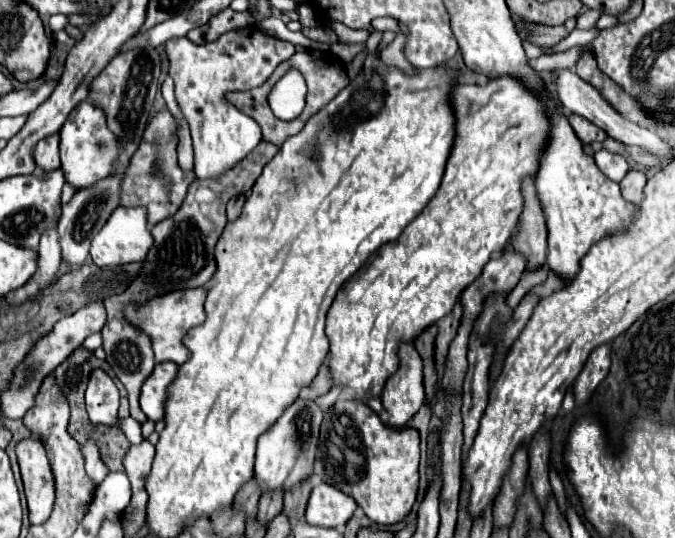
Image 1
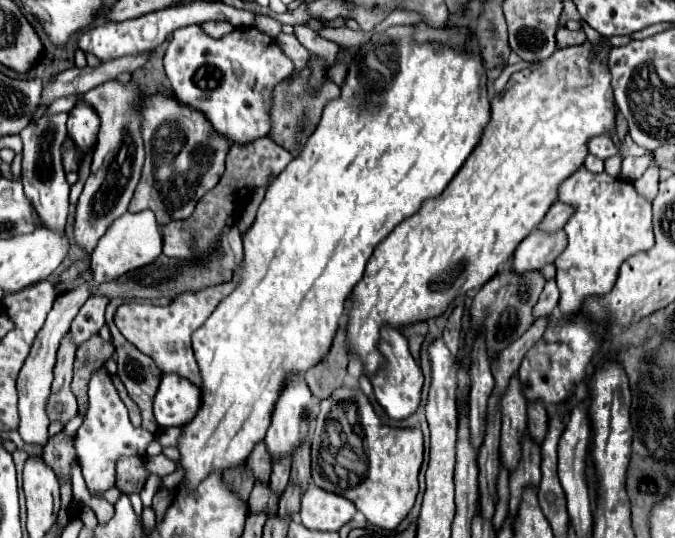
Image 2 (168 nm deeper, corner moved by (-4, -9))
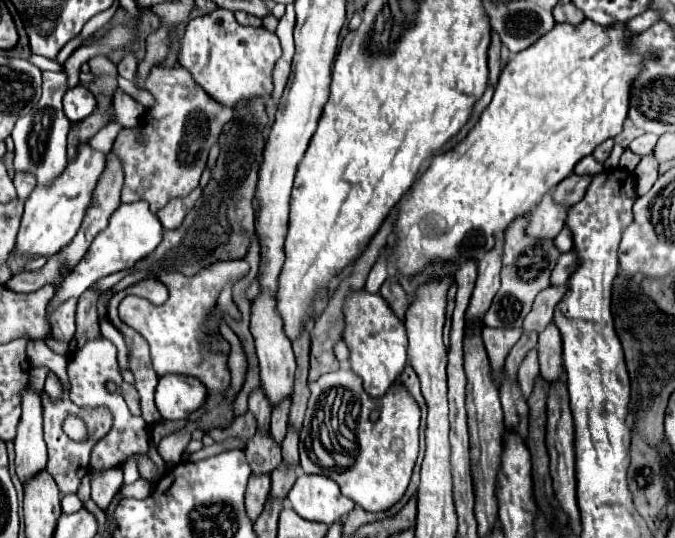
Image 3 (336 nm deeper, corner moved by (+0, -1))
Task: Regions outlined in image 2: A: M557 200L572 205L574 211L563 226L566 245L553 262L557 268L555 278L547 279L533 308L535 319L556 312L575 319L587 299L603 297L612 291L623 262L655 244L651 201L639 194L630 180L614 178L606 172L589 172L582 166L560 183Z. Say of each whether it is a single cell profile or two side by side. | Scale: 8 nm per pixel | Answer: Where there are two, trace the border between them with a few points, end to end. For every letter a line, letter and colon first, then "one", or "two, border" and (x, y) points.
A: two, border (555, 278), (559, 292), (557, 311)

